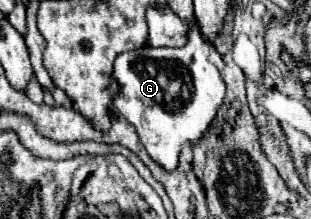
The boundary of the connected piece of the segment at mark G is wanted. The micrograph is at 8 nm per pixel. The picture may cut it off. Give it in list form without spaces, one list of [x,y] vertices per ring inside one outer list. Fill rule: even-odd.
[[[195,24],[183,48],[139,48],[123,52],[115,60],[113,76],[123,86],[115,100],[115,110],[129,124],[135,126],[137,136],[145,146],[145,150],[149,152],[149,156],[153,158],[153,162],[157,162],[167,172],[173,172],[179,166],[179,154],[185,144],[195,146],[211,132],[211,128],[215,126],[215,116],[223,106],[225,82],[219,70],[215,68],[211,56],[213,56],[213,46],[201,36],[199,26]]]

